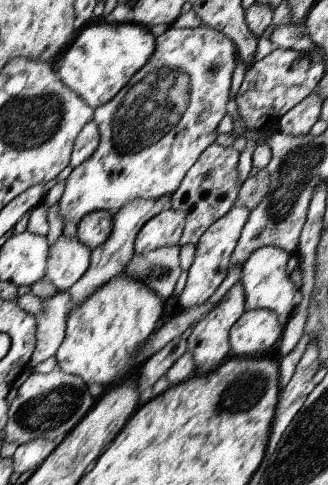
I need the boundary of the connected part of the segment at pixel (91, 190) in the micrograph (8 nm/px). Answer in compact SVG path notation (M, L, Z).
M201 24L195 28L176 28L170 25L162 35L156 38L156 49L148 58L148 61L132 76L132 79L120 91L112 97L108 103L97 107L94 110L93 120L99 129L100 141L96 151L86 160L83 161L77 168L74 168L65 179L65 189L59 200L60 213L63 217L63 222L72 220L78 225L79 221L90 212L98 210L106 210L111 214L115 214L123 205L129 201L138 198L159 198L167 193L174 193L181 184L186 172L196 163L200 154L216 141L218 137L218 125L226 115L226 105L230 99L230 83L232 81L232 73L236 69L237 47L232 38L224 35L217 29L212 29L206 24Z

